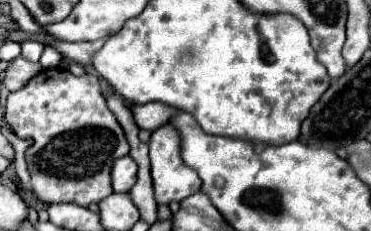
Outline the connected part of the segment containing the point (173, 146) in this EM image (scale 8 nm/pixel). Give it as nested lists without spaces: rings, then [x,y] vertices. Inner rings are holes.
[[[163,125],[151,133],[149,139],[149,157],[151,157],[151,175],[153,175],[153,189],[155,201],[159,205],[169,205],[171,201],[181,201],[201,189],[201,179],[195,169],[187,167],[181,159],[181,141],[179,131],[175,127]]]

